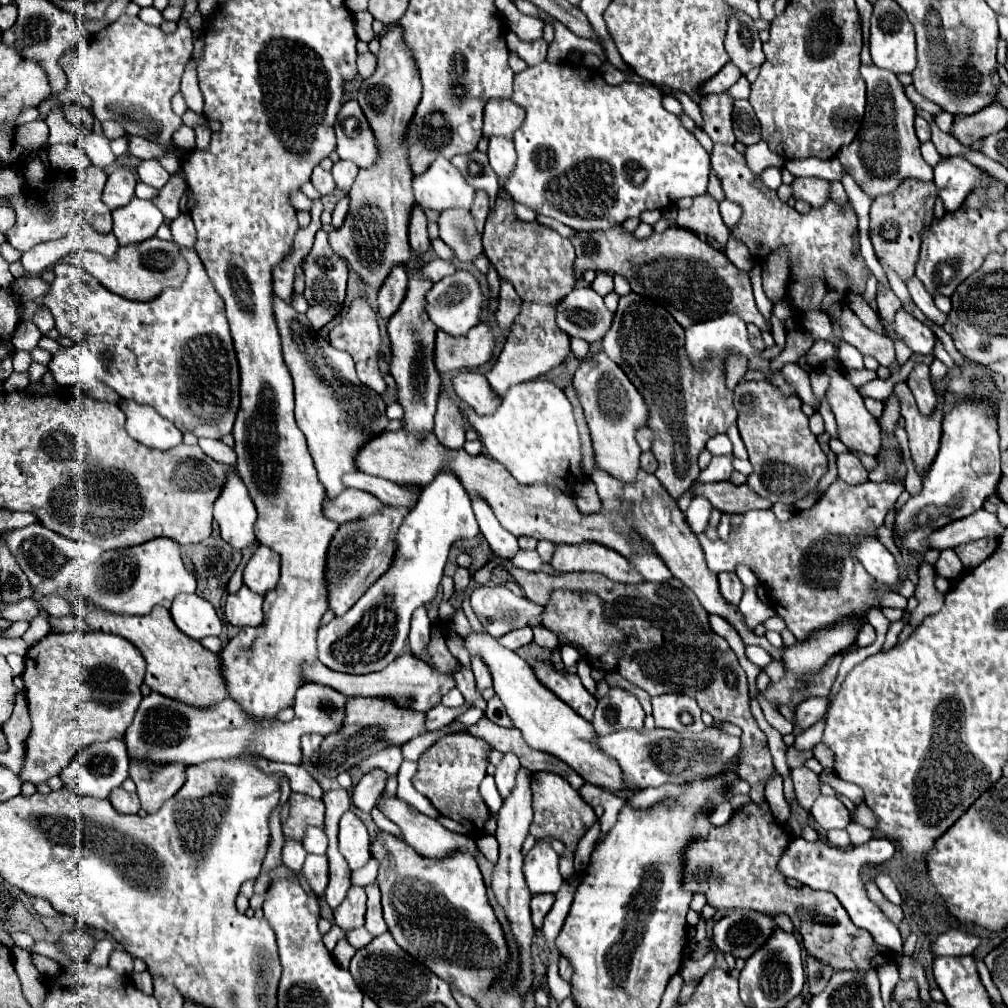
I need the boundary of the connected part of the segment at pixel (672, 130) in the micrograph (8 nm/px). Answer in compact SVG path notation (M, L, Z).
M541 62L537 66L527 68L525 72L519 72L515 76L515 84L513 84L513 102L517 102L519 106L525 108L527 118L523 122L523 126L515 132L513 142L515 142L515 150L517 150L517 164L513 168L513 172L509 174L507 182L505 182L505 190L511 194L511 198L515 202L521 202L525 206L529 206L531 210L535 210L537 214L543 216L551 216L559 222L563 222L565 226L573 228L573 230L609 230L609 226L621 224L627 218L639 216L643 210L665 210L671 204L675 204L679 198L683 196L701 196L707 192L707 184L709 184L709 154L707 150L697 142L697 138L687 132L681 124L681 120L675 114L669 114L663 108L663 92L655 86L643 86L643 84L635 84L635 82L623 82L619 86L609 86L599 72L595 70L587 70L587 68L577 68L569 62L561 62L561 64L549 64L549 62Z

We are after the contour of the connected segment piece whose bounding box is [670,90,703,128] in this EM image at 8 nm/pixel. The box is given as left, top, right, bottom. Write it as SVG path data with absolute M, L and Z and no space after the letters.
M672 90L670 95L677 98L683 106L685 114L687 114L699 128L703 128L703 118L701 116L700 107L687 94L678 90Z

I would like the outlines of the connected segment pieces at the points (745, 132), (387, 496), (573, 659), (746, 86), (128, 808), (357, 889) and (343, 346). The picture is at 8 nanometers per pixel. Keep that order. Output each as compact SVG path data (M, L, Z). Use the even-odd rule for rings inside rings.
M735 100L733 106L733 128L735 136L741 144L751 146L761 142L761 126L757 122L755 110L749 104L749 100Z
M365 472L347 474L345 484L351 488L359 488L359 490L367 490L367 492L375 494L387 506L393 506L393 508L401 506L407 510L413 510L413 506L419 500L419 494L421 494L419 490L409 490L409 488L399 486L395 482L389 482L389 480L383 480L377 476L369 476Z
M563 645L560 649L560 654L562 661L567 668L575 666L581 659L578 651L570 645Z
M739 79L728 90L734 99L748 99L751 93L751 84L747 79Z
M123 788L113 790L111 796L109 796L109 800L111 800L113 808L115 808L117 812L121 812L121 814L137 814L139 808L141 808L137 794L129 794L129 792L125 792Z
M351 886L347 892L347 898L339 904L339 908L333 910L335 924L341 926L343 930L359 928L365 924L365 888L361 886Z
M365 296L355 298L347 310L347 314L331 328L329 332L329 342L333 348L337 350L345 350L353 356L355 360L355 368L357 368L357 376L361 378L361 382L365 382L365 386L377 390L379 394L383 394L387 390L387 384L383 380L383 374L379 370L379 356L381 356L381 334L379 334L379 324L377 324L377 312L371 308L371 304L367 302Z

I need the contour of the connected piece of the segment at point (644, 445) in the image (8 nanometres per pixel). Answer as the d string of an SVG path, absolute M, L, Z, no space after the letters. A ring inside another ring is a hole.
M643 426L643 428L637 430L637 442L639 442L641 450L645 450L645 452L651 450L651 440L653 440L653 432L647 426Z

